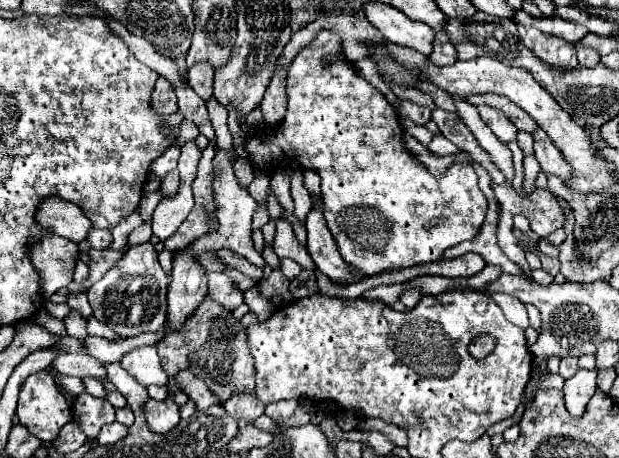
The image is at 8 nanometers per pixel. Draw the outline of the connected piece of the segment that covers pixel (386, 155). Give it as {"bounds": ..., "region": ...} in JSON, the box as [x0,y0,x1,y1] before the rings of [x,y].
{"bounds":[245,30,487,276],"region":[[[321,30],[317,34],[317,38],[293,58],[293,62],[287,68],[287,112],[285,112],[283,120],[277,126],[273,126],[273,128],[267,128],[267,126],[253,128],[247,134],[245,150],[249,154],[249,162],[257,168],[257,176],[269,176],[269,170],[265,166],[281,168],[281,166],[287,166],[291,162],[297,162],[297,164],[301,164],[305,168],[311,168],[311,170],[315,170],[321,176],[321,202],[323,202],[323,216],[325,216],[327,228],[333,234],[333,238],[337,242],[337,248],[339,248],[341,256],[345,258],[345,262],[351,264],[353,268],[359,268],[365,276],[373,276],[373,274],[377,274],[381,270],[397,270],[397,268],[403,268],[403,266],[413,266],[413,264],[441,260],[441,254],[443,254],[445,248],[451,248],[451,246],[455,246],[455,244],[459,244],[463,240],[473,240],[479,234],[479,228],[481,228],[481,224],[485,220],[485,214],[487,214],[487,198],[479,190],[477,174],[473,172],[469,162],[457,162],[441,178],[433,178],[421,166],[421,162],[411,152],[407,152],[407,148],[403,144],[403,128],[399,124],[395,108],[387,102],[387,98],[373,84],[369,84],[365,78],[361,78],[357,74],[355,66],[343,54],[341,38],[333,30]]]}

